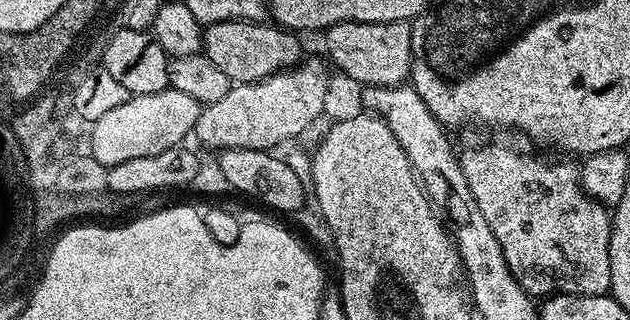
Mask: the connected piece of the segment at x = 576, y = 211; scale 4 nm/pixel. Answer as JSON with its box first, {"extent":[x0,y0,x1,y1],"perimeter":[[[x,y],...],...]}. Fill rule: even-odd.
{"extent":[459,138,613,296],"perimeter":[[[493,138],[490,142],[481,142],[474,150],[461,150],[459,157],[461,159],[461,167],[463,168],[463,176],[467,176],[467,184],[471,184],[471,192],[475,196],[475,201],[479,203],[479,209],[483,212],[483,216],[487,219],[487,224],[491,227],[491,232],[495,232],[495,240],[499,240],[499,248],[503,248],[503,260],[507,260],[507,268],[511,268],[511,272],[515,276],[515,280],[522,288],[527,291],[530,296],[552,296],[554,294],[590,294],[591,296],[599,296],[600,294],[609,294],[611,291],[611,256],[609,255],[609,245],[611,244],[611,232],[613,231],[613,223],[611,214],[606,207],[600,202],[596,202],[591,196],[587,196],[587,192],[581,186],[581,171],[576,161],[565,160],[569,162],[548,162],[545,158],[540,158],[537,154],[532,154],[529,150],[517,150],[517,146],[509,138]]]}

